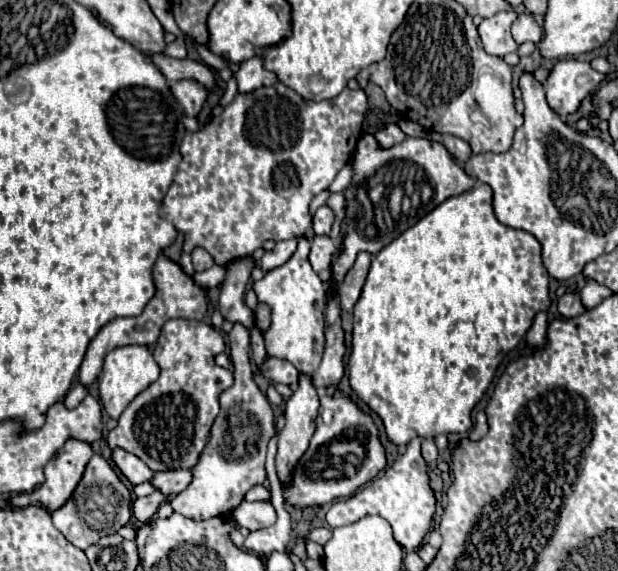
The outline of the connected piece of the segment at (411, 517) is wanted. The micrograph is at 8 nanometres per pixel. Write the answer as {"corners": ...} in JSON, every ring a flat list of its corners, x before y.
{"corners":[[412,440,406,446,406,452,394,462,394,466,386,468,378,478,368,482,368,486,354,496,346,500,338,500,330,506,326,514,326,522,336,528,336,526,346,526,356,520,360,520,366,514,378,514,386,518,394,530,394,538,404,550,416,550,422,544,422,538,430,530,432,524,432,514,436,512,436,498,430,488,430,476,426,470,426,462,420,454,420,442,422,440]]}

